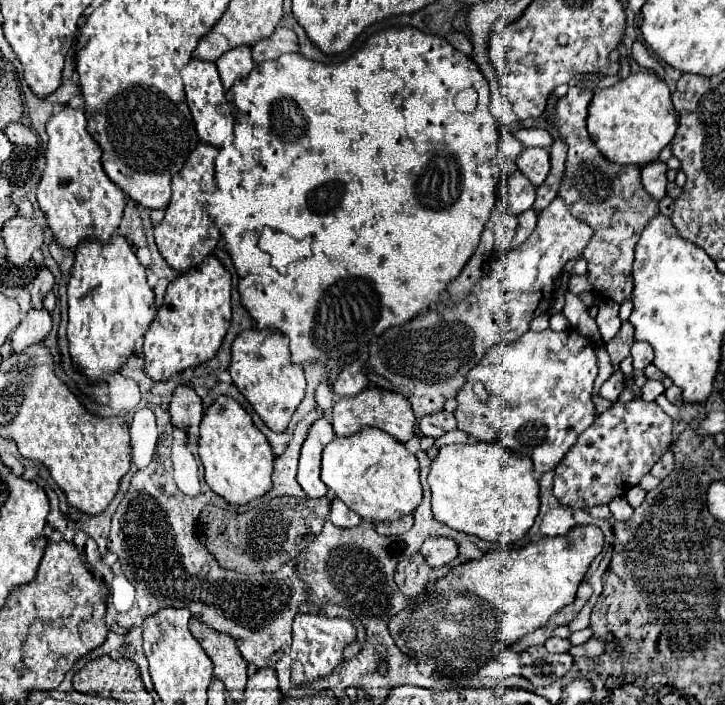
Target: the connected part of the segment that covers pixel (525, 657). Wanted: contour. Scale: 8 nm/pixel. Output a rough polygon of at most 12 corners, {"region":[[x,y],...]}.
{"region":[[544,646],[522,652],[522,676],[548,686],[572,668],[570,654],[550,654]]}

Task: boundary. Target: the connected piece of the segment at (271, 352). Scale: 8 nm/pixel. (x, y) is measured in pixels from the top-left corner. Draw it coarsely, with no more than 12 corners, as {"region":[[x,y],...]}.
{"region":[[248,328],[230,374],[270,430],[284,432],[304,398],[288,336]]}

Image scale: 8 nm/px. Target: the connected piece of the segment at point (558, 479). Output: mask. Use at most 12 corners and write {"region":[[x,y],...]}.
{"region":[[616,402],[556,466],[554,496],[622,496],[672,444],[672,418]]}

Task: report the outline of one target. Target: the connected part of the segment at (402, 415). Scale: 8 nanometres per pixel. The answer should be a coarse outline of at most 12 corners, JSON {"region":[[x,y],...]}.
{"region":[[370,386],[336,398],[332,426],[348,436],[374,426],[408,442],[410,400]]}

